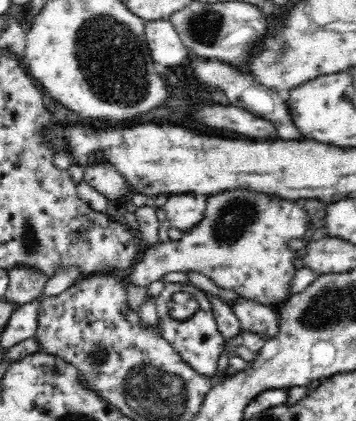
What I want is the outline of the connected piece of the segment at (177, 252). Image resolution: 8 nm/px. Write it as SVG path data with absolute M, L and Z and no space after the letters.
M233 190L228 192L223 192L222 194L217 194L214 196L209 196L207 198L207 207L205 208L204 218L201 223L191 230L189 233L185 232L184 236L178 241L171 241L162 243L159 242L154 248L145 248L142 256L137 260L137 262L126 272L124 272L126 278L126 284L131 283L131 285L137 285L137 287L145 287L154 281L159 281L165 273L169 271L198 271L203 275L212 279L219 287L223 289L229 289L229 291L234 291L242 297L250 300L255 300L257 303L263 305L272 305L276 308L281 306L290 296L291 296L291 283L293 275L295 275L294 260L297 257L297 253L289 248L289 242L292 240L303 240L305 238L306 232L308 231L309 218L308 213L305 210L303 203L301 201L289 202L287 200L280 201L279 198L267 197L267 194L261 195L249 190Z

